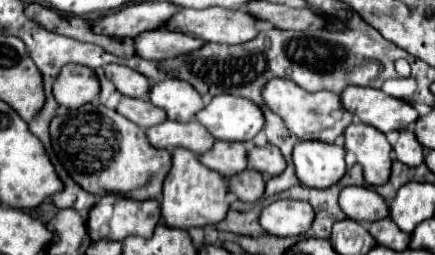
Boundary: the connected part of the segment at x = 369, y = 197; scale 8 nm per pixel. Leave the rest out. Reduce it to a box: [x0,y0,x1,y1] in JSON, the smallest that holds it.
[338,186,388,222]

